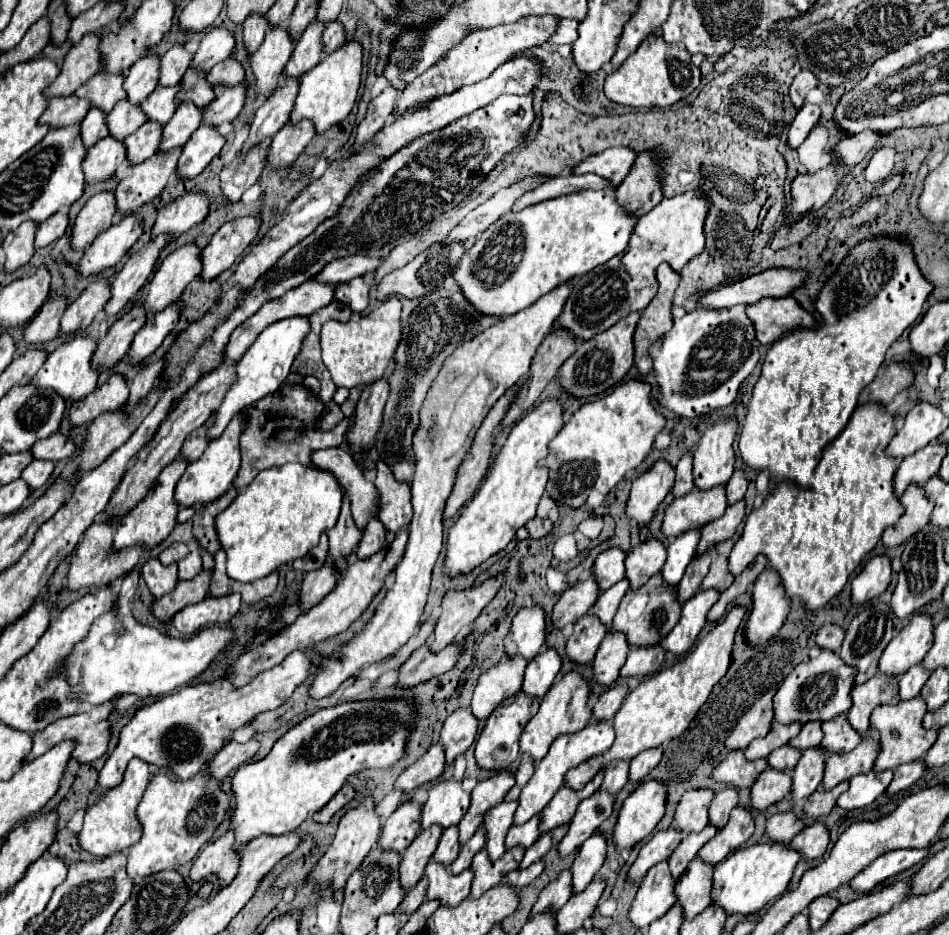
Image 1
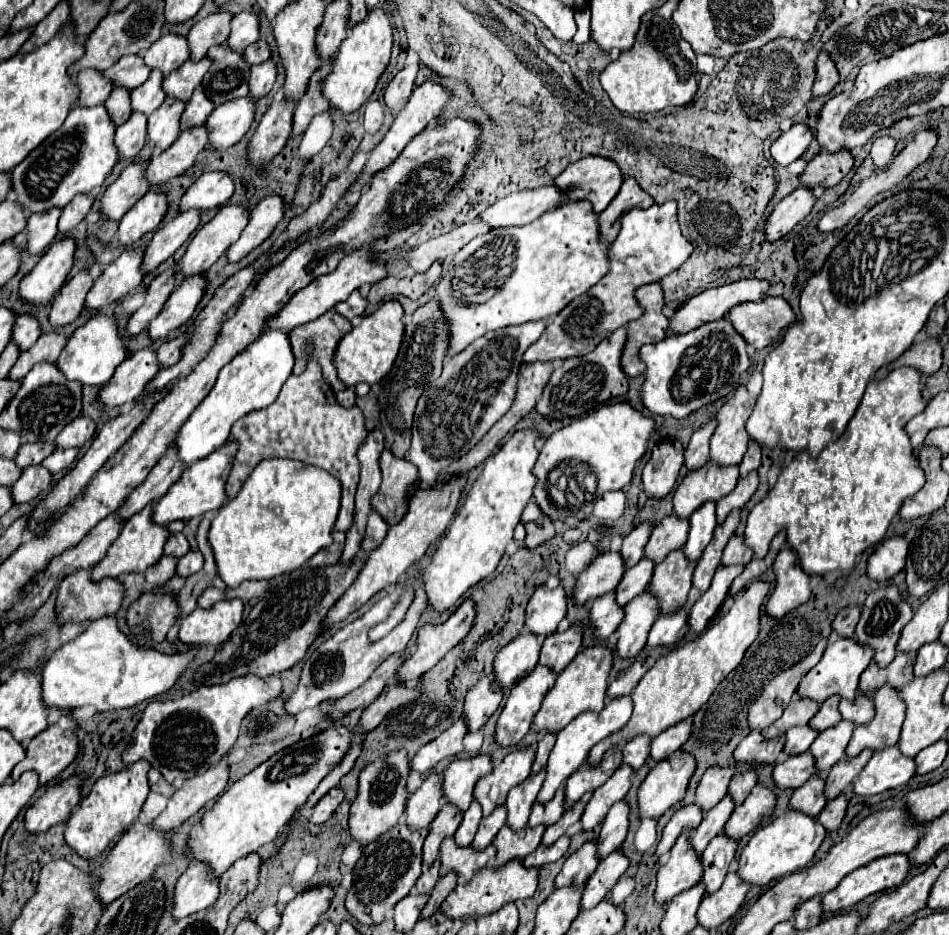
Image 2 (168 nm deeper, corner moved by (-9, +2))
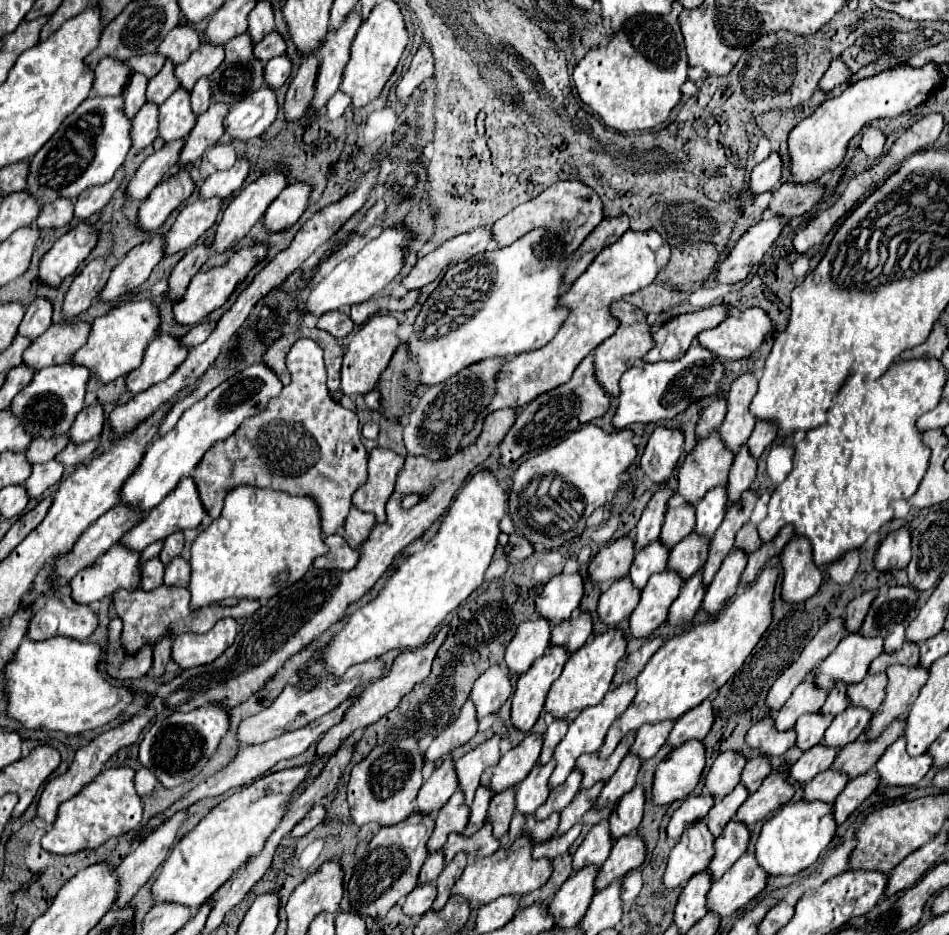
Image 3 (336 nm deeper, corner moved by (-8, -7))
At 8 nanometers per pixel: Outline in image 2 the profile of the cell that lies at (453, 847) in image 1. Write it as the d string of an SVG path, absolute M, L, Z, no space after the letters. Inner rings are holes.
M473 799L469 811L465 811L465 815L463 815L463 821L461 821L457 833L453 835L453 837L457 839L457 845L471 845L473 835L475 835L475 831L477 831L477 827L479 827L481 817L483 817L483 815L481 815L481 805Z

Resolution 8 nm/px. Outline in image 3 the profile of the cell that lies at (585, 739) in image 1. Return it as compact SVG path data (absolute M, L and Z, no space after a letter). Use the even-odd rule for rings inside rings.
M622 684L618 686L616 690L608 692L606 698L598 704L598 706L590 706L590 708L584 708L568 726L568 732L566 736L560 740L560 744L554 748L554 762L556 762L556 768L550 776L550 790L554 790L556 786L564 784L564 780L570 776L570 772L574 770L574 764L576 760L582 756L582 754L592 754L592 752L598 752L598 748L602 746L604 742L604 736L608 732L608 728L628 710L628 706L632 704L634 700L634 694L636 694L636 686L634 684Z

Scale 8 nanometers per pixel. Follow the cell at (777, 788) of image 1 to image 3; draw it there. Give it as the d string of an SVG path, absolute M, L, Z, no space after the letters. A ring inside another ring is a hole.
M822 744L806 750L800 756L800 760L790 766L790 778L794 782L802 782L802 784L810 782L818 772L824 772L832 766L836 754L838 754L836 748L826 748Z

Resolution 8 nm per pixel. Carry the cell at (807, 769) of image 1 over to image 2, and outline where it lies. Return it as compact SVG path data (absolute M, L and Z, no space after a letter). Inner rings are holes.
M841 719L837 725L827 727L819 733L819 737L813 741L811 751L817 759L817 771L819 775L825 775L825 771L837 763L837 759L845 757L845 747L851 739L851 733L855 729L855 723Z

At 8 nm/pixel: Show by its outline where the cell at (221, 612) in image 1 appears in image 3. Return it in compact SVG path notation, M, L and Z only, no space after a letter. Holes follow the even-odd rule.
M222 618L206 634L194 634L194 632L180 634L174 638L172 658L180 668L210 664L234 642L236 628L238 624L234 618Z

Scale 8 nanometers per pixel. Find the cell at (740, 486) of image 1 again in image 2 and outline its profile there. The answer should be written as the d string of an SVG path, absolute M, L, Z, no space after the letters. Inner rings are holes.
M749 441L749 449L745 453L745 457L739 463L741 475L745 477L751 469L757 469L761 465L761 443L759 441Z

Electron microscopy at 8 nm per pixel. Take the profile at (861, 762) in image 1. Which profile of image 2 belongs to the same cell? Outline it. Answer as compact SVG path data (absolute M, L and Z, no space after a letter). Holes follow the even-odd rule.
M889 685L879 687L879 691L875 693L875 705L877 713L873 721L859 725L853 731L853 737L845 751L849 759L859 755L867 747L877 751L877 747L887 747L889 743L899 741L901 723L905 719L905 703L899 697L899 689Z

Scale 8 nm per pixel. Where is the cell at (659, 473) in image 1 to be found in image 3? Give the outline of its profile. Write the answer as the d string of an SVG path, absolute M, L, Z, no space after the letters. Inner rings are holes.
M658 426L644 448L644 454L640 460L642 472L654 484L664 484L672 476L678 464L682 446L684 446L684 436L680 434L680 430Z

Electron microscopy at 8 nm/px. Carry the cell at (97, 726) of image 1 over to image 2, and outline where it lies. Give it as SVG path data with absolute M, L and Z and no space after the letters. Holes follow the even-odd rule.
M61 715L55 725L25 743L25 759L15 765L11 781L25 771L35 771L39 775L39 785L45 785L77 757L77 751L77 725L69 715Z

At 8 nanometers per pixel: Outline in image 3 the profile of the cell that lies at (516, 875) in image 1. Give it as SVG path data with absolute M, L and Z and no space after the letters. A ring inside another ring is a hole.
M576 824L576 826L572 826L564 836L554 836L554 838L550 838L546 844L536 846L536 848L532 850L532 858L536 858L536 860L538 860L538 858L554 860L554 858L562 856L562 854L568 852L568 848L574 844L574 840L578 838L580 830L582 830L582 826Z

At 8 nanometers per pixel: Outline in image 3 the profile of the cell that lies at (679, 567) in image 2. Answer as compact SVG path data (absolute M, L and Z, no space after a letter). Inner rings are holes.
M692 532L670 550L668 570L674 570L678 576L686 580L704 566L706 556L708 556L708 540L702 540L700 536L696 536L696 532Z

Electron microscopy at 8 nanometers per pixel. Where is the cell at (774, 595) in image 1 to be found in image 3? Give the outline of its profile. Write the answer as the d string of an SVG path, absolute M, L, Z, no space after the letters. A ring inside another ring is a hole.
M794 536L782 550L780 564L784 568L784 578L782 578L784 602L798 604L818 592L822 582L822 572L812 562L812 548L806 538Z

